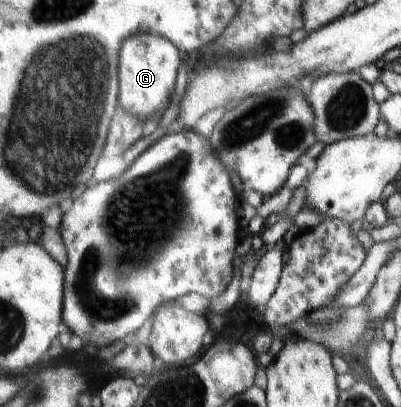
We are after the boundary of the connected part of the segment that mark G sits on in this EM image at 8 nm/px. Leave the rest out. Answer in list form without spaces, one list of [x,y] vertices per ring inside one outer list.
[[[133,34],[131,42],[123,46],[123,70],[118,73],[118,78],[123,78],[123,86],[119,86],[118,90],[123,90],[123,94],[118,94],[118,108],[139,120],[149,118],[153,112],[163,108],[175,86],[179,64],[179,50],[169,39],[159,34]]]

